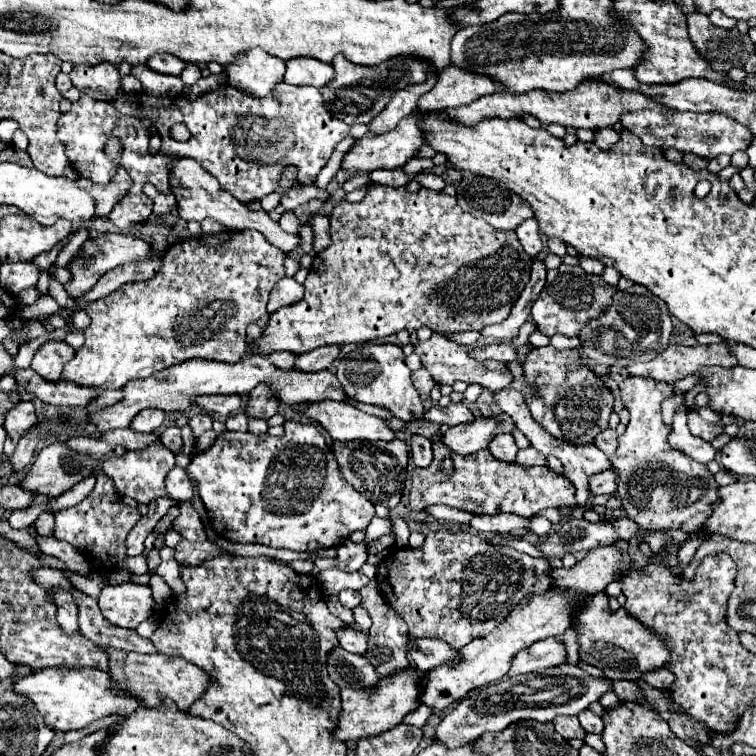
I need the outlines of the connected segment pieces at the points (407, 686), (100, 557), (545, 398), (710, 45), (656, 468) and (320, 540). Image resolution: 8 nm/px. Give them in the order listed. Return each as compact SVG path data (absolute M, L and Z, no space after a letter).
M410 664L408 668L380 678L378 684L374 688L366 688L366 690L356 690L356 688L344 688L342 694L342 714L340 714L340 724L334 730L336 738L348 742L348 740L360 740L366 736L374 736L374 734L382 734L386 730L390 730L396 724L402 724L404 716L414 712L420 706L420 694L422 694L422 684L426 680L426 672L418 670L414 664Z
M100 472L92 494L74 508L58 510L54 514L54 520L54 538L56 540L66 540L80 552L88 554L88 558L92 562L106 564L108 558L112 558L112 556L114 556L114 562L126 558L124 540L126 540L128 532L132 530L132 526L140 520L140 512L122 502L116 502L114 482L104 472Z
M554 346L532 348L520 364L524 370L524 400L532 418L540 422L548 434L572 444L592 444L596 434L608 428L614 396L600 376L582 362L578 350L556 350Z
M688 14L688 34L700 56L720 72L742 68L754 52L754 44L748 34L740 34L736 28L724 30L712 26L704 14Z
M628 376L620 384L620 396L630 412L630 422L634 422L634 428L626 428L626 432L620 436L618 452L610 456L610 464L618 476L616 484L622 506L628 518L642 526L642 530L666 528L692 534L708 520L712 506L720 498L714 474L704 464L668 444L672 426L664 424L660 404L674 394L676 390L670 384L660 384L652 378Z
M284 422L284 430L284 436L226 432L220 434L208 450L192 456L186 472L200 484L200 498L206 506L212 528L232 542L252 542L294 552L340 546L340 542L344 542L354 530L364 530L370 524L374 506L342 478L334 454L328 450L326 440L316 426Z

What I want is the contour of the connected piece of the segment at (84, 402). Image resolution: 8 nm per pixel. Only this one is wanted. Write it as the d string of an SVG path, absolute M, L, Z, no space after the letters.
M32 368L16 370L16 384L28 386L30 394L34 394L42 402L54 404L54 406L82 406L82 408L86 408L92 400L98 398L98 392L94 388L84 388L84 386L78 386L76 382L70 382L70 380L48 382L48 380L40 378Z

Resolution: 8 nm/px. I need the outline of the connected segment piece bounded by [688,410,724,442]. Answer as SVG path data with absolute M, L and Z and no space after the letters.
M688 410L688 428L690 428L690 432L694 436L698 436L698 438L702 438L706 442L712 442L716 436L720 436L724 432L724 426L720 422L716 422L716 424L706 422L694 410Z

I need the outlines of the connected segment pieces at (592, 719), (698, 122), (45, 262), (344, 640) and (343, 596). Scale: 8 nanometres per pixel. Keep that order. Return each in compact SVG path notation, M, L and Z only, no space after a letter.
M586 710L584 714L580 714L578 720L580 720L580 724L582 724L582 728L584 728L586 732L602 734L602 730L604 730L604 722L602 722L602 718L598 718L596 714L592 714L590 710Z
M642 110L640 114L624 114L622 124L626 130L636 134L646 146L654 146L658 150L678 150L682 154L696 154L700 158L712 160L718 154L732 156L734 152L746 150L752 142L752 132L732 122L732 118L724 114L692 114L692 112L678 112L678 114L654 114L650 110Z
M60 242L54 250L50 250L50 252L46 252L46 254L34 256L30 262L32 262L32 264L36 264L36 266L40 266L40 268L44 268L44 270L48 270L48 268L56 262L56 256L58 256L58 252L62 250L62 246L64 246L64 242Z
M344 628L344 634L340 634L340 646L354 654L364 654L368 650L368 636L364 632Z
M342 590L340 592L340 602L346 608L356 608L360 604L360 594L356 590Z

